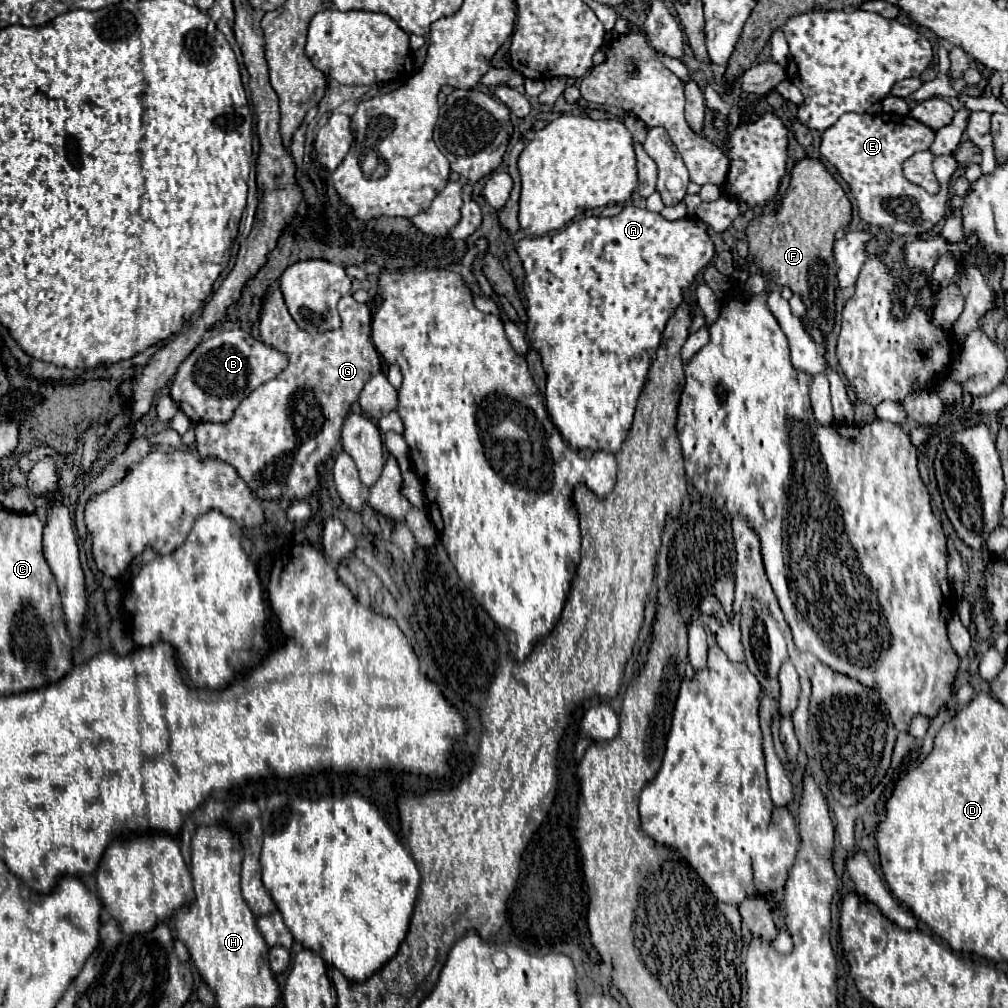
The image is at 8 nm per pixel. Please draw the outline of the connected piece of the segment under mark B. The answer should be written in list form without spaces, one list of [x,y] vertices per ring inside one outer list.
[[[242,329],[222,331],[202,341],[192,351],[192,355],[180,365],[170,385],[170,397],[196,423],[224,423],[230,421],[234,409],[244,397],[248,397],[248,393],[276,377],[286,367],[288,357],[284,353],[254,339],[250,333]]]

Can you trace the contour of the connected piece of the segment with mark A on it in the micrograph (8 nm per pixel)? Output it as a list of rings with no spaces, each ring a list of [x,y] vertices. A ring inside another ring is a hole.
[[[626,205],[614,217],[584,217],[580,221],[572,221],[562,231],[556,231],[556,233],[550,233],[544,237],[534,237],[534,239],[524,237],[518,241],[516,251],[518,251],[524,271],[526,271],[526,279],[524,279],[524,295],[528,301],[526,337],[528,337],[530,347],[542,355],[542,365],[544,365],[544,371],[548,377],[548,381],[546,381],[548,415],[572,449],[592,449],[592,451],[602,449],[602,451],[616,455],[622,447],[622,441],[626,439],[626,435],[630,431],[638,397],[644,389],[644,383],[648,379],[648,369],[650,369],[650,365],[656,357],[656,349],[662,341],[662,331],[664,331],[668,319],[672,317],[672,313],[676,311],[676,307],[680,305],[680,301],[684,301],[684,291],[694,283],[696,275],[714,257],[714,243],[706,233],[706,225],[694,217],[668,221],[660,213],[652,213],[652,211],[636,207],[636,205]]]

